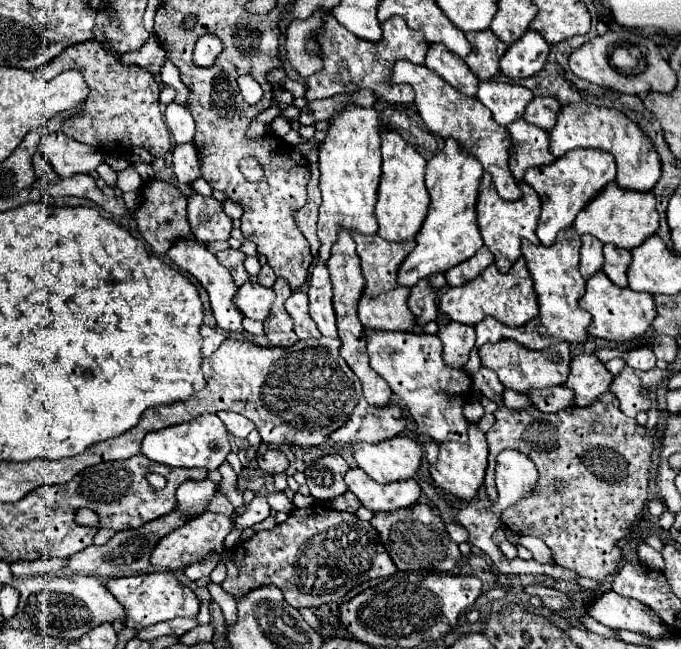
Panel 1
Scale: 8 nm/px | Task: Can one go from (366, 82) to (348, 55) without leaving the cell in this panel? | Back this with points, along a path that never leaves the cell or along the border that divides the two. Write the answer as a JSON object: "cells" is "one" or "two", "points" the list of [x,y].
{"cells":"one","points":[[361,84]]}

